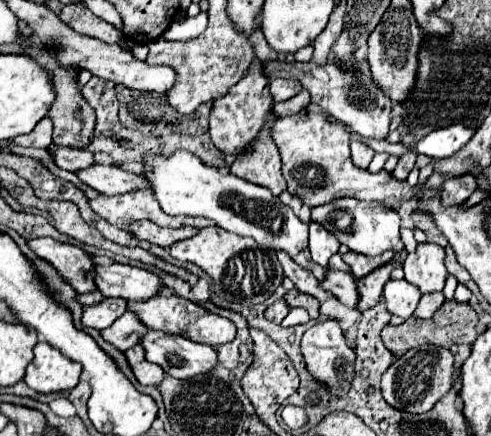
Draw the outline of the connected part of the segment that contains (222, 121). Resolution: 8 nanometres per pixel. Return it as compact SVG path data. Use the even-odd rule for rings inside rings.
M255 58L253 66L249 66L247 74L221 98L213 102L211 118L209 118L209 136L213 144L227 156L235 158L259 132L263 126L263 118L267 110L273 106L273 98L269 94L269 80L261 74L261 62Z

